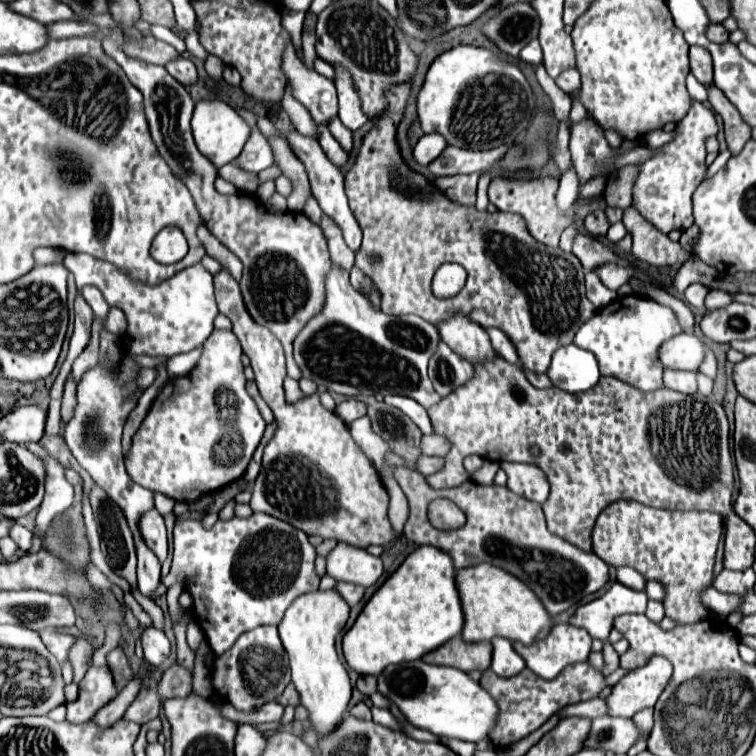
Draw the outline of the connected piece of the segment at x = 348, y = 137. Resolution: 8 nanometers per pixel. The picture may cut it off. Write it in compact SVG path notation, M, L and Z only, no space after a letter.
M334 117L334 119L328 123L328 129L330 129L332 137L336 137L346 151L352 149L352 131L348 131L338 117Z

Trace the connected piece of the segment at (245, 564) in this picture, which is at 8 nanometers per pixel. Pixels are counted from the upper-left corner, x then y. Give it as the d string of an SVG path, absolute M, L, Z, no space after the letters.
M252 513L246 519L232 517L228 521L218 519L210 529L202 525L198 519L178 519L174 525L174 559L170 573L164 579L164 585L170 589L172 585L182 585L184 591L188 591L194 599L192 605L192 617L200 625L200 629L206 635L206 641L214 655L222 655L228 651L234 641L260 625L280 625L286 609L292 605L292 601L304 593L312 593L318 589L318 575L314 571L314 559L316 549L310 545L308 535L292 527L290 523L284 523L272 515L266 513Z

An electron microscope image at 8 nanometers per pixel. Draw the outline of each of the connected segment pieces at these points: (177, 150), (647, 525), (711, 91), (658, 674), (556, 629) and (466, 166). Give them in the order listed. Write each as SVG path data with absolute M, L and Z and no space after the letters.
M110 29L110 37L102 43L106 55L124 69L130 83L144 95L144 111L158 153L192 193L196 209L212 235L242 261L244 273L240 289L248 313L256 323L268 327L282 343L288 373L292 379L300 379L300 369L296 369L292 359L292 341L304 323L308 323L308 319L312 319L324 305L324 275L330 267L330 255L322 229L304 213L270 213L254 195L220 195L214 189L214 165L198 151L192 139L190 117L194 101L190 93L162 65L126 57L120 51L120 43L116 43L120 33L120 29Z
M620 499L610 503L598 515L592 531L592 551L612 567L626 565L640 571L646 579L660 581L666 589L662 601L666 615L672 617L676 623L686 625L686 623L698 623L708 617L708 609L702 603L702 593L708 587L712 587L714 581L714 561L722 531L724 531L724 519L714 511L668 511L668 509L648 507L632 499Z
M708 85L708 101L712 105L712 109L722 117L726 129L726 143L732 155L738 155L744 145L752 139L750 135L750 127L740 119L740 113L736 111L736 107L732 107L732 103L728 103L728 99L724 97L724 93L716 87L716 85Z
M664 657L652 659L640 671L626 673L606 697L608 715L612 717L632 717L634 713L654 707L666 683L670 681L672 665Z
M558 623L552 627L548 639L524 647L514 643L518 655L526 661L526 667L542 679L554 679L564 667L572 663L584 663L592 651L592 637L580 627Z
M446 147L444 155L434 159L428 169L442 177L442 175L458 175L458 173L474 173L480 169L490 167L500 155L504 155L506 147L488 149L488 151L472 151L472 149L460 149L460 147Z

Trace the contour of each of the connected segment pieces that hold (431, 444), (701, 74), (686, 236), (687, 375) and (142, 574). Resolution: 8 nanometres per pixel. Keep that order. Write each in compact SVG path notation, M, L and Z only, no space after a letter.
M424 435L420 441L420 449L424 455L436 455L436 457L444 457L448 453L448 439L440 437L440 435Z
M690 47L690 73L702 83L712 83L712 59L704 47Z
M693 224L686 231L683 231L679 242L686 251L691 253L692 245L698 240L699 234L700 230L698 229L698 226Z
M666 369L664 371L664 387L686 393L686 395L694 395L698 389L696 383L696 373L692 371L678 371L678 369Z
M140 539L134 541L138 553L138 589L144 597L152 599L160 585L160 561L144 543L140 543Z

